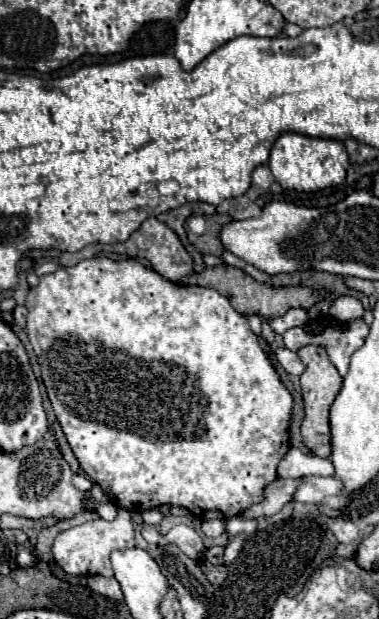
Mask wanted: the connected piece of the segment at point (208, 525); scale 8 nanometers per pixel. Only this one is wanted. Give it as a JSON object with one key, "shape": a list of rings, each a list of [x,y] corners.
{"shape":[[[210,519],[202,523],[202,531],[206,537],[218,537],[224,533],[224,521],[222,519]]]}

